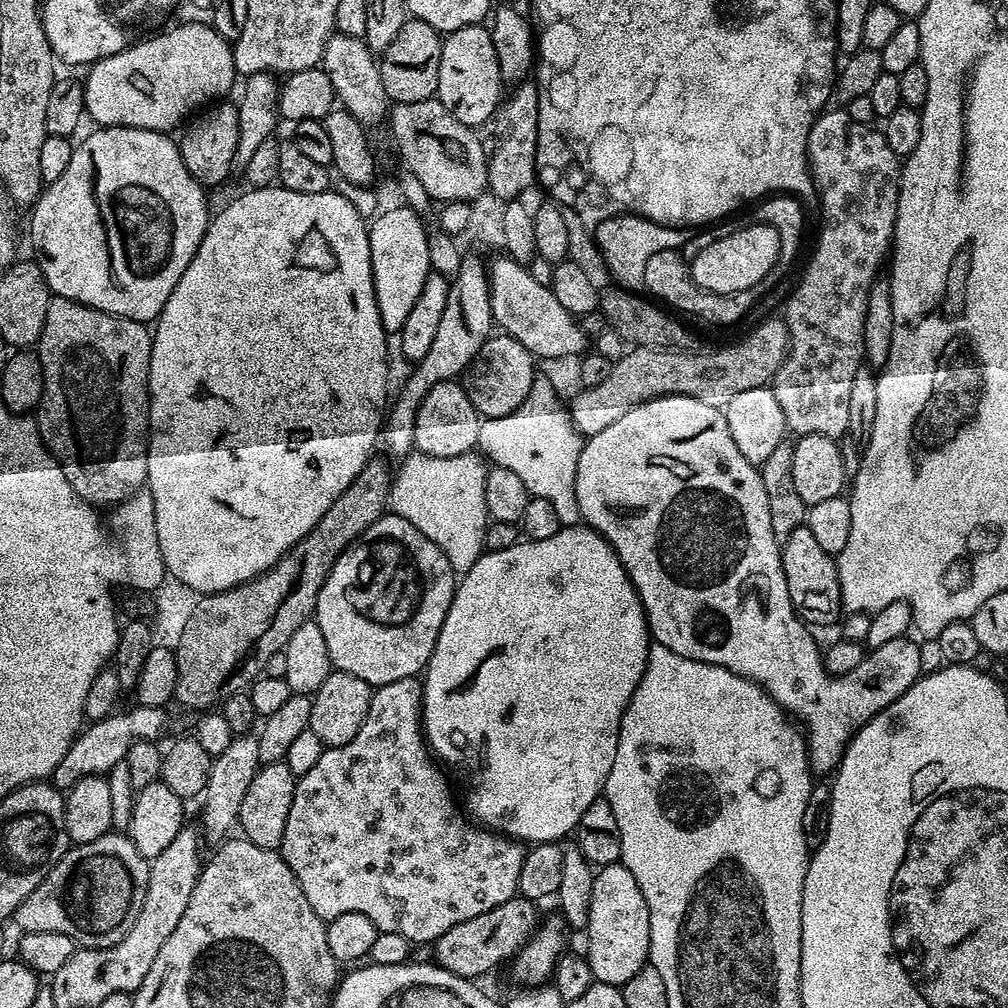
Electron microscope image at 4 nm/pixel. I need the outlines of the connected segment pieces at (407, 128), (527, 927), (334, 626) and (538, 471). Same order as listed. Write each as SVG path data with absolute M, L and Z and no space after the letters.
M438 99L392 104L390 121L396 152L403 167L414 174L433 201L476 202L488 188L489 153L469 125L458 122Z
M517 894L511 900L502 902L502 906L486 910L486 914L477 914L474 918L466 918L466 922L458 922L458 926L450 926L450 930L434 942L435 963L450 970L450 974L458 974L470 981L494 971L503 960L511 961L520 947L534 935L538 927L536 908L533 901Z
M385 514L378 517L378 519L340 555L338 562L334 562L334 566L330 570L330 574L326 578L322 590L318 594L314 619L318 630L322 630L322 638L326 642L326 650L330 650L330 662L332 663L333 669L337 672L354 674L354 678L362 678L362 682L373 686L398 682L398 678L419 677L424 669L428 667L430 654L434 654L434 646L438 642L438 634L442 630L442 622L446 622L446 614L450 610L450 602L456 593L457 583L458 573L450 566L446 554L442 554L442 550L438 550L438 546L434 546L434 542L430 542L430 538L426 538L426 534L422 534L414 526L410 526L410 522L406 522L406 518L402 518L401 516Z
M535 377L528 396L518 409L504 417L487 419L485 424L480 426L477 447L495 467L508 469L517 474L531 497L546 498L554 506L563 527L575 527L581 521L574 482L577 478L577 462L581 456L583 439L573 427L569 411L562 410L556 390L546 377Z

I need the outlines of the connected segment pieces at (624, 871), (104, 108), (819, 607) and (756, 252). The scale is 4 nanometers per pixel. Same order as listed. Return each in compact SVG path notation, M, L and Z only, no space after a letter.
M623 862L607 864L596 872L586 935L593 981L623 986L649 963L650 910L646 910L646 898L642 898L634 874Z
M208 22L180 24L177 28L170 29L168 33L160 32L149 40L138 41L137 44L136 41L129 43L128 47L118 54L102 58L87 69L88 77L83 77L82 80L85 113L91 119L93 116L97 120L95 122L97 125L106 128L141 128L165 134L171 133L173 131L171 128L179 129L201 106L227 97L224 95L231 90L232 83L238 80L232 49L233 45L224 40L222 34L215 32Z
M801 526L782 542L780 550L782 570L786 574L786 590L797 616L809 626L815 624L832 624L841 619L844 603L842 602L842 585L838 582L836 560L822 550L814 539L814 534L806 526Z
M749 222L745 228L733 227L726 238L718 238L718 242L710 242L706 250L698 253L698 258L690 261L690 271L694 282L702 290L710 290L714 294L734 294L738 290L750 290L750 286L758 286L766 274L770 274L770 266L778 262L780 253L780 235L774 226Z

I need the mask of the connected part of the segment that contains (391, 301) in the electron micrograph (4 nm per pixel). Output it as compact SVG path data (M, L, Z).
M404 205L369 223L368 241L375 298L384 331L389 334L398 334L406 324L407 315L414 308L422 286L431 273L427 242L429 231L423 222L421 215Z

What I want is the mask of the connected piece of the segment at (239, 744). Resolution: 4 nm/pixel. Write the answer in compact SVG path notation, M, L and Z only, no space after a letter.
M256 734L233 736L230 746L226 746L222 754L215 756L210 766L208 785L202 793L204 809L200 812L199 827L207 839L209 836L210 839L216 840L215 842L223 841L231 833L228 831L237 827L242 810L242 798L246 798L246 789L250 787L250 782L254 782L254 774L261 767Z

